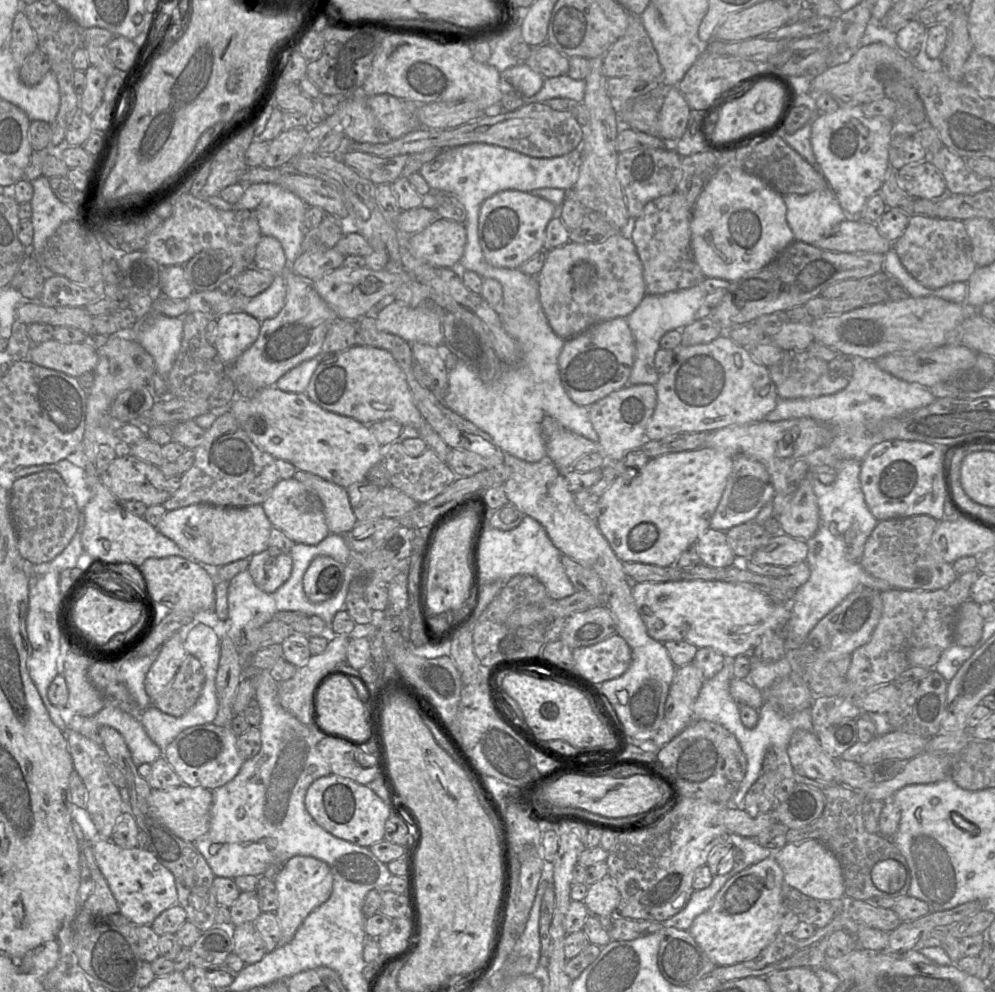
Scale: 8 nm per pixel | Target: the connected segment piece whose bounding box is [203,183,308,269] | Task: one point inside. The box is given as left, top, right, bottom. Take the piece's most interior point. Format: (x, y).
(280, 213)

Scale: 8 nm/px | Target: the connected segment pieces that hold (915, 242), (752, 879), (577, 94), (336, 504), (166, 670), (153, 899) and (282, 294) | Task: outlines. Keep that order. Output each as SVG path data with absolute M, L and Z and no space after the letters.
M914 214L902 235L893 243L899 260L907 272L927 288L937 289L954 282L967 282L976 264L964 222Z
M770 856L731 877L716 894L712 906L697 916L689 932L717 966L729 966L757 956L779 933L786 914L784 873Z
M565 74L544 79L540 91L527 101L542 103L553 98L566 98L583 103L585 90L585 80L575 80Z
M301 470L296 471L294 478L321 500L330 533L345 535L354 528L357 520L346 488Z
M177 632L159 648L145 677L145 691L151 702L172 682L185 656L186 650Z
M100 840L94 845L94 854L121 913L135 925L150 926L163 911L178 904L173 874L150 851L124 849L111 840Z
M275 276L273 283L264 292L247 301L245 313L261 323L276 317L286 302L286 284L283 276Z

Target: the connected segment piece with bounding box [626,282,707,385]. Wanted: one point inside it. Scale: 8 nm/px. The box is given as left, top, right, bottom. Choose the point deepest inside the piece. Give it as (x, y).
(656, 314)

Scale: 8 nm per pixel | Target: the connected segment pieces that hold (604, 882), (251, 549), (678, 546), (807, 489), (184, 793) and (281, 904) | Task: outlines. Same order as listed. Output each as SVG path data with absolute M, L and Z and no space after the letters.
M608 875L590 885L583 902L589 911L589 915L598 918L614 915L620 902L620 893L615 880Z
M199 503L166 511L157 529L187 551L191 559L209 569L216 569L266 550L272 524L262 504L220 507Z
M710 447L650 459L637 475L618 476L598 503L597 526L623 563L676 566L678 557L710 528L733 458Z
M804 478L793 498L778 516L783 532L807 541L819 528L820 514L811 480Z
M180 785L165 790L153 790L149 797L149 805L161 821L179 838L194 843L205 835L210 827L210 810L213 802L211 790L204 787Z
M294 856L279 867L273 881L278 892L275 914L281 930L279 946L282 946L294 937L305 918L328 900L333 889L333 876L325 862L311 856Z

